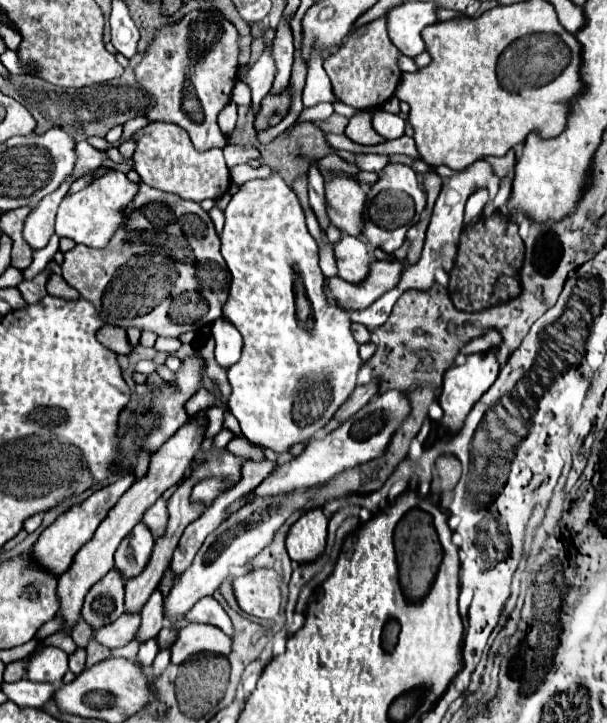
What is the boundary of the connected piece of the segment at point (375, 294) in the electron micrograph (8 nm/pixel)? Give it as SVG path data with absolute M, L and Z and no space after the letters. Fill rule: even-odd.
M375 260L369 266L369 274L359 286L351 286L351 282L343 282L339 276L327 278L327 302L339 306L343 310L363 310L371 302L375 302L381 294L391 290L399 282L401 262L399 260Z

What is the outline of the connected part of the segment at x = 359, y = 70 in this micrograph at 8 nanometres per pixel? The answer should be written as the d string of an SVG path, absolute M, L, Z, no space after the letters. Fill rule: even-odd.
M377 18L371 24L355 28L341 44L341 48L335 54L327 56L323 62L325 72L331 78L335 100L353 108L381 108L393 96L401 78L401 70L397 68L397 56L399 50L387 36L385 18Z

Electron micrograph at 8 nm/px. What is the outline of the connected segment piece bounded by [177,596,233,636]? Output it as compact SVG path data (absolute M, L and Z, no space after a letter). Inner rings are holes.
M205 596L201 598L191 612L187 612L185 620L179 622L177 628L189 624L189 622L205 622L205 624L213 624L217 628L221 628L227 636L233 634L233 626L231 626L231 618L227 616L227 612L221 608L221 604L213 598L213 596Z

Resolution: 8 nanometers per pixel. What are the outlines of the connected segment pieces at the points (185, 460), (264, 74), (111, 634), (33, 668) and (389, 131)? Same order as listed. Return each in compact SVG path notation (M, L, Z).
M209 408L205 410L199 410L195 416L191 416L191 422L187 422L187 426L181 426L179 432L175 432L175 438L169 438L153 456L151 456L151 462L149 462L149 470L147 474L137 480L129 490L127 494L123 494L119 498L119 502L113 506L113 510L107 514L107 518L99 524L95 536L77 552L71 568L67 572L63 572L59 576L59 600L61 600L61 608L59 612L63 614L65 618L65 630L71 630L71 626L77 622L79 618L79 610L83 606L83 598L87 594L87 590L97 582L101 580L107 570L111 570L115 566L113 562L113 556L115 556L115 550L117 546L121 544L121 540L127 536L127 532L131 532L131 528L141 520L141 516L145 514L145 510L171 486L175 486L187 472L187 468L191 466L195 454L201 450L201 444L205 440L205 430L207 430L207 412Z
M265 52L265 54L261 54L261 58L255 64L247 66L247 72L239 78L251 90L251 98L253 98L251 110L253 110L253 116L259 114L261 100L263 100L263 96L267 96L267 92L271 88L273 76L275 76L275 64L273 64L273 58Z
M123 614L115 622L103 626L103 630L97 630L93 636L101 646L117 648L117 646L123 646L135 638L139 622L141 622L139 614L131 614L131 616Z
M43 646L33 652L25 666L25 678L31 682L47 682L53 686L63 684L67 672L67 654L55 646Z
M377 110L373 114L373 128L383 138L393 140L393 138L399 138L399 136L404 135L405 121L401 116L395 116L395 114L387 114L383 110Z

